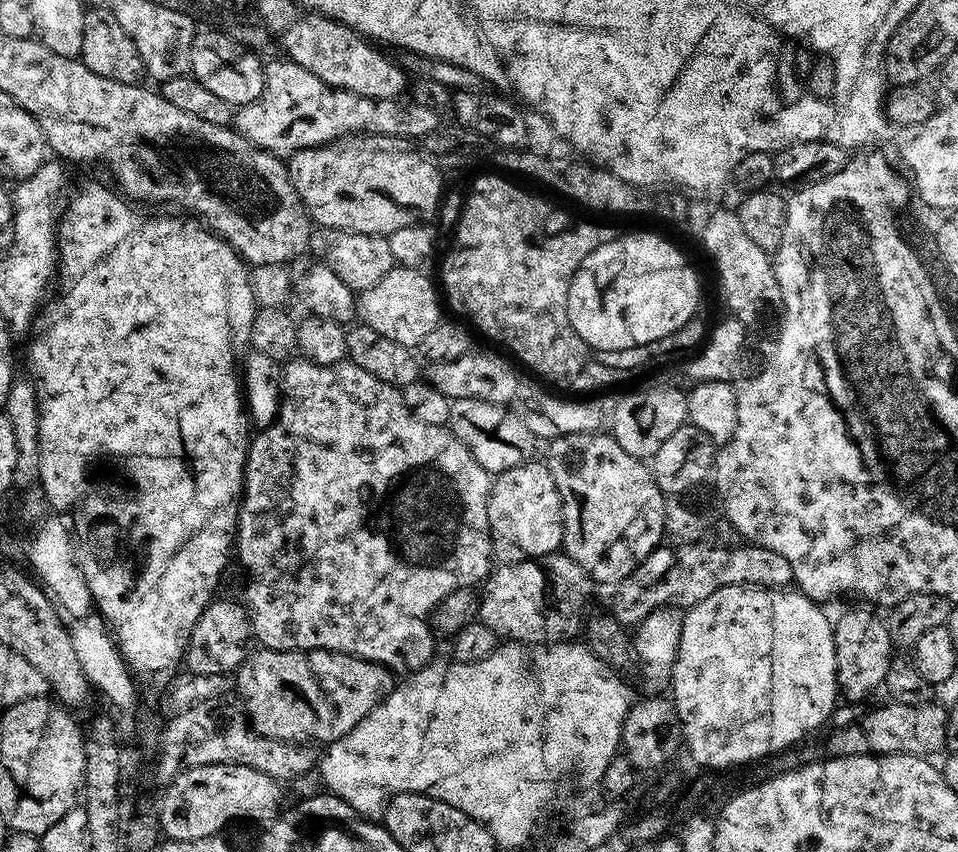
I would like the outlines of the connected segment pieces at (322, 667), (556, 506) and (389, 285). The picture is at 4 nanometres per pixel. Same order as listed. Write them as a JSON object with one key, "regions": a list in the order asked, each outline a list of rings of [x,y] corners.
{"regions":[[[[260,648],[253,651],[248,659],[236,669],[234,673],[234,688],[238,693],[238,699],[244,706],[244,712],[248,715],[248,722],[258,734],[262,734],[266,738],[274,738],[278,741],[290,741],[292,743],[311,743],[329,744],[336,740],[340,740],[347,733],[350,732],[362,720],[370,714],[370,710],[374,710],[383,702],[389,694],[392,693],[393,688],[397,687],[397,677],[387,668],[381,664],[375,664],[369,660],[363,660],[357,656],[350,654],[342,654],[341,652],[327,652],[319,648],[313,652],[279,652],[278,650],[270,650],[269,648]]],[[[529,462],[522,466],[514,466],[510,470],[499,473],[492,480],[492,489],[488,499],[490,538],[493,557],[500,564],[513,564],[523,560],[534,560],[537,556],[549,556],[552,552],[561,551],[564,543],[562,498],[558,494],[558,486],[554,486],[554,478],[550,474],[547,463],[536,463]]],[[[397,266],[390,270],[390,274],[386,274],[386,278],[382,278],[382,282],[377,282],[370,286],[370,290],[359,293],[358,316],[362,323],[373,327],[378,334],[390,338],[392,342],[401,343],[411,350],[415,349],[422,342],[422,338],[442,320],[442,300],[438,295],[437,285],[435,288],[422,273],[423,271],[415,268]]]]}

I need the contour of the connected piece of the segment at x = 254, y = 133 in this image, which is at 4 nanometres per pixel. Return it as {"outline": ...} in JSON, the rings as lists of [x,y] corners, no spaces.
{"outline":[[[279,59],[264,64],[262,94],[254,102],[235,109],[234,127],[250,143],[281,158],[346,136],[393,136],[416,142],[441,127],[441,113],[435,107],[415,102],[403,104],[405,101],[400,98],[382,100],[379,96],[359,96],[347,88],[332,88],[322,78],[314,78],[310,70],[302,70],[293,60]]]}

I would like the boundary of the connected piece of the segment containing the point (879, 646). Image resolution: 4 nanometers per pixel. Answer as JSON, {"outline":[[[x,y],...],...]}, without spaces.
{"outline":[[[867,607],[852,608],[844,612],[840,617],[835,617],[832,633],[834,634],[834,654],[836,655],[836,687],[839,695],[848,702],[864,702],[875,688],[879,689],[886,678],[886,670],[890,670],[890,662],[894,655],[894,649],[890,642],[888,625],[880,620]]]}

